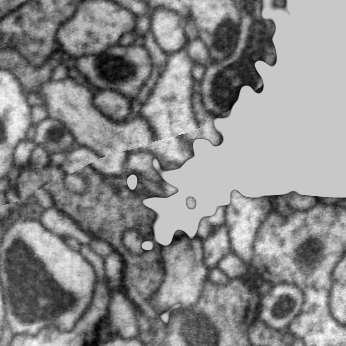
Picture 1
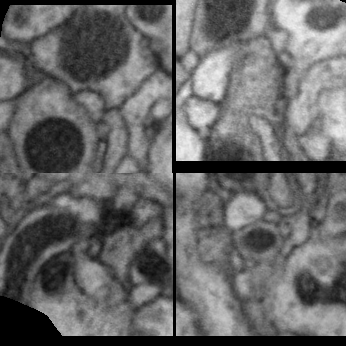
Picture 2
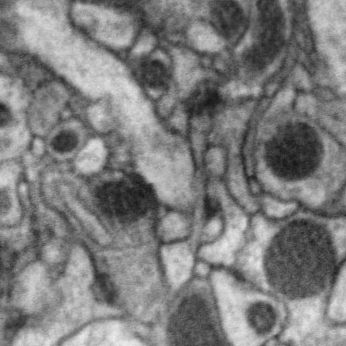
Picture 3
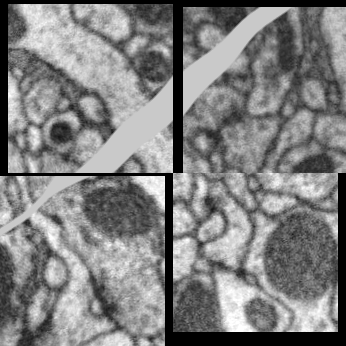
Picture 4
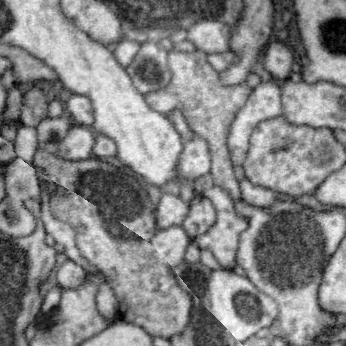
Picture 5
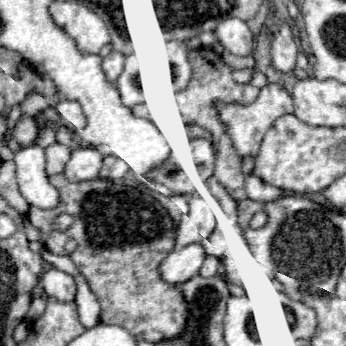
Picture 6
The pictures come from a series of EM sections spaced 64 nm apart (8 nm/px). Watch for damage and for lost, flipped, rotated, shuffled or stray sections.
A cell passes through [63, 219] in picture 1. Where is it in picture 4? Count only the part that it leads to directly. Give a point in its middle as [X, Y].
[56, 274]

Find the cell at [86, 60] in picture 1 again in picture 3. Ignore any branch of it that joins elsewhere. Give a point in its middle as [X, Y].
[153, 72]

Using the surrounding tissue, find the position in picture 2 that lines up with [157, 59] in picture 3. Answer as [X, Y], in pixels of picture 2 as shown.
[139, 272]

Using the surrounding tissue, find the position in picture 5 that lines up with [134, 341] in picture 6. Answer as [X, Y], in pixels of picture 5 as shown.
[153, 338]

